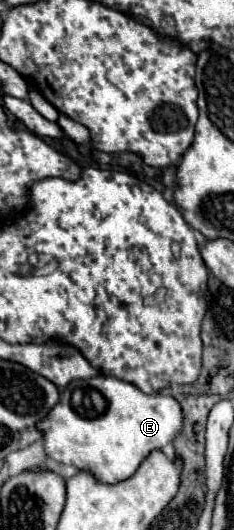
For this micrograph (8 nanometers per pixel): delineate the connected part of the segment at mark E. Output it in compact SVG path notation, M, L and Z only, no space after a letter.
M95 375L91 379L71 381L61 391L61 399L53 407L53 411L49 411L49 415L41 419L41 423L37 423L37 429L43 435L47 457L65 465L75 465L77 469L87 469L103 483L117 483L131 477L153 449L163 449L179 433L181 425L181 405L173 397L147 395L139 387L133 387L133 383L125 383L123 379Z

